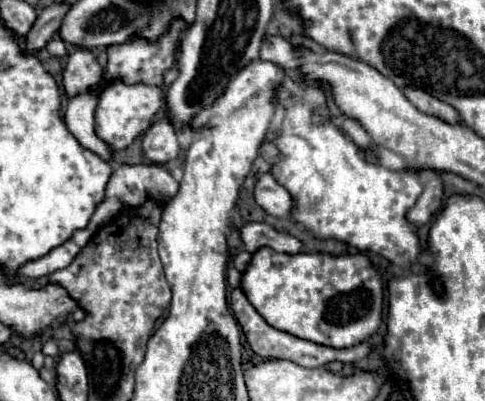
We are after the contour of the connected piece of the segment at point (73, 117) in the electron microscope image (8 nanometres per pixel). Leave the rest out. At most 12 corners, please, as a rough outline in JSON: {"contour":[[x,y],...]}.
{"contour":[[97,92],[71,98],[65,126],[81,146],[103,160],[113,150],[93,128]]}

